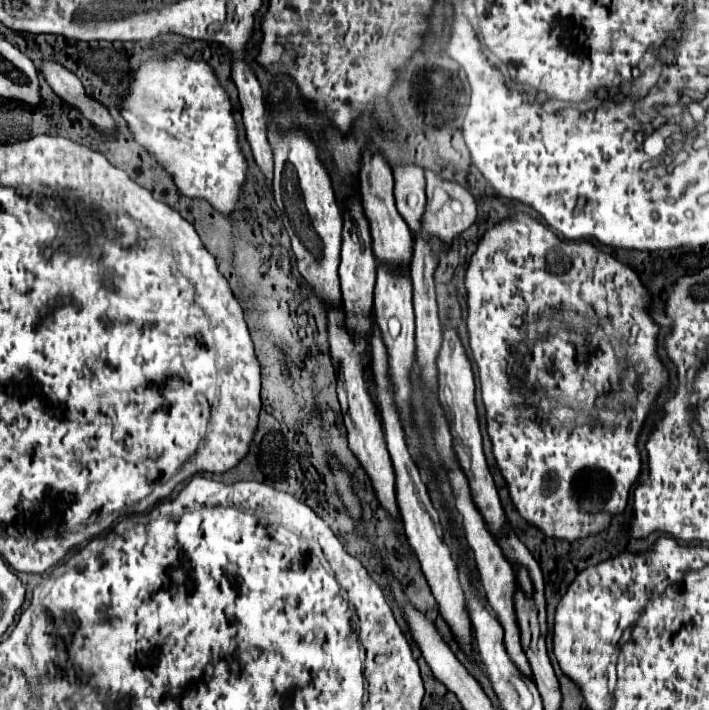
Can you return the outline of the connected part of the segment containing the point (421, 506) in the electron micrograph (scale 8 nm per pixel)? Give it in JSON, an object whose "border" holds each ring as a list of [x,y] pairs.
{"border":[[[377,325],[373,327],[373,339],[371,339],[371,363],[373,363],[373,377],[379,389],[379,409],[381,409],[381,423],[383,423],[383,431],[385,431],[385,443],[395,467],[395,475],[397,475],[397,503],[399,503],[399,511],[403,517],[403,525],[405,525],[405,537],[411,545],[411,549],[415,551],[419,563],[421,563],[421,571],[431,587],[431,593],[439,605],[439,613],[445,619],[445,623],[449,625],[459,649],[473,661],[477,663],[477,651],[475,651],[475,637],[473,637],[473,629],[471,629],[471,619],[467,613],[467,595],[465,595],[465,587],[459,579],[459,565],[457,559],[453,555],[453,549],[447,547],[445,543],[445,531],[441,525],[441,517],[439,511],[433,507],[431,497],[427,493],[427,485],[419,473],[419,467],[415,465],[415,459],[411,457],[411,453],[407,451],[405,445],[405,437],[403,437],[403,429],[399,423],[399,413],[397,407],[393,403],[393,397],[389,395],[389,379],[387,379],[387,355],[385,355],[385,345],[381,341],[381,333],[377,329]]]}

